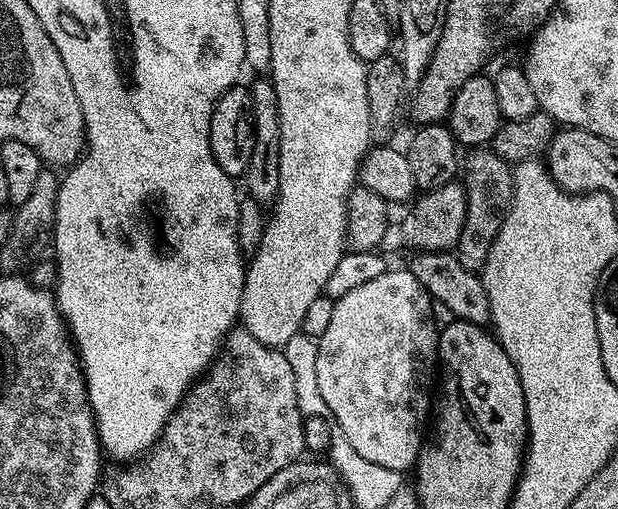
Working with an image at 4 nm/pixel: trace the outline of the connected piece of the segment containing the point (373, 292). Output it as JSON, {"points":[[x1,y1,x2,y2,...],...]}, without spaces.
{"points":[[387,283,357,286,357,290,349,290,334,301,329,326,317,339,317,390,329,406,334,427,349,438,361,458,377,462,385,470,406,473,414,469,419,458,433,408,431,375,437,372,439,332,431,295,422,286]]}

